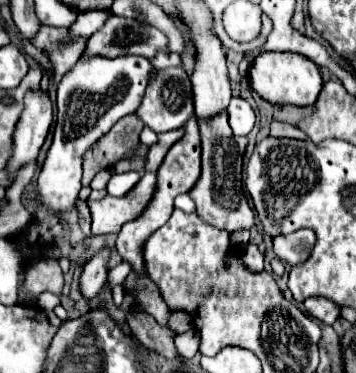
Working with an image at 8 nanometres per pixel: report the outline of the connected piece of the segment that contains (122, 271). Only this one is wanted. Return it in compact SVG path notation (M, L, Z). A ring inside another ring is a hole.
M121 262L121 264L117 264L113 270L109 270L109 284L111 284L111 286L115 286L115 284L123 284L129 272L131 272L131 264L129 264L129 262Z

